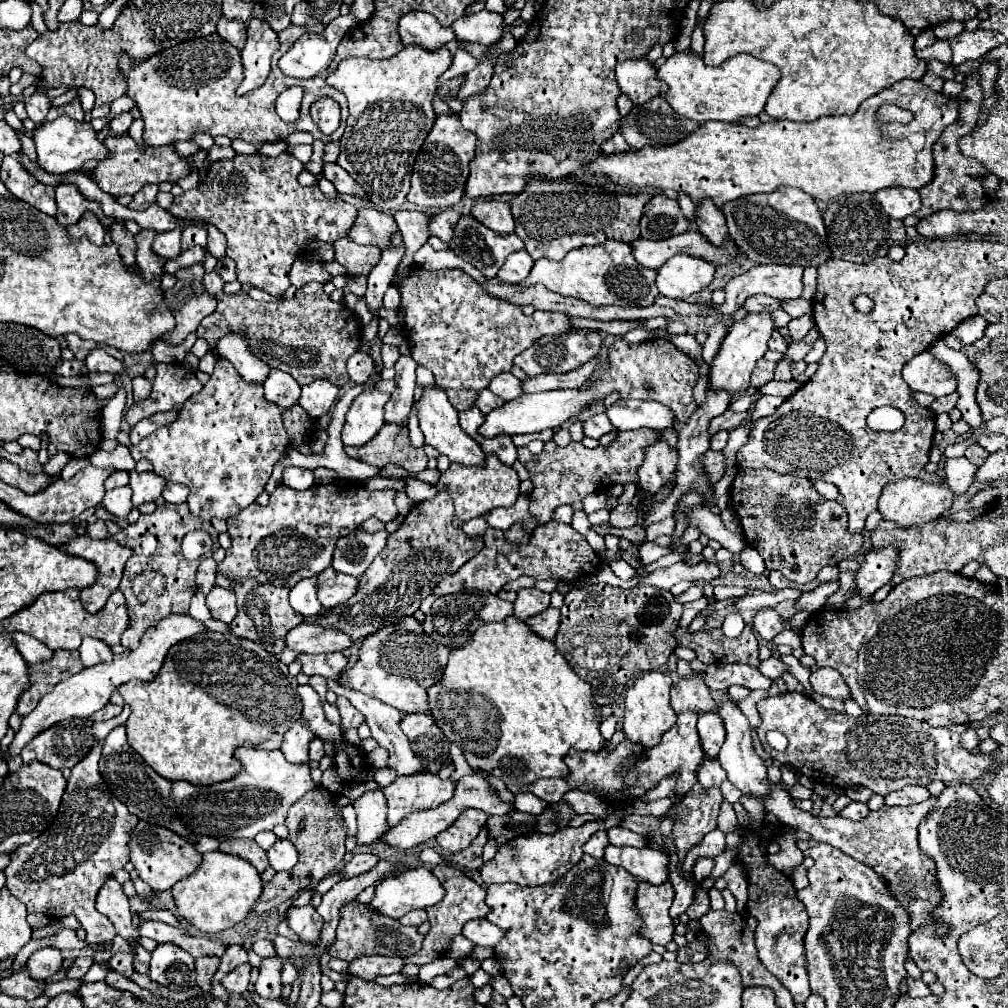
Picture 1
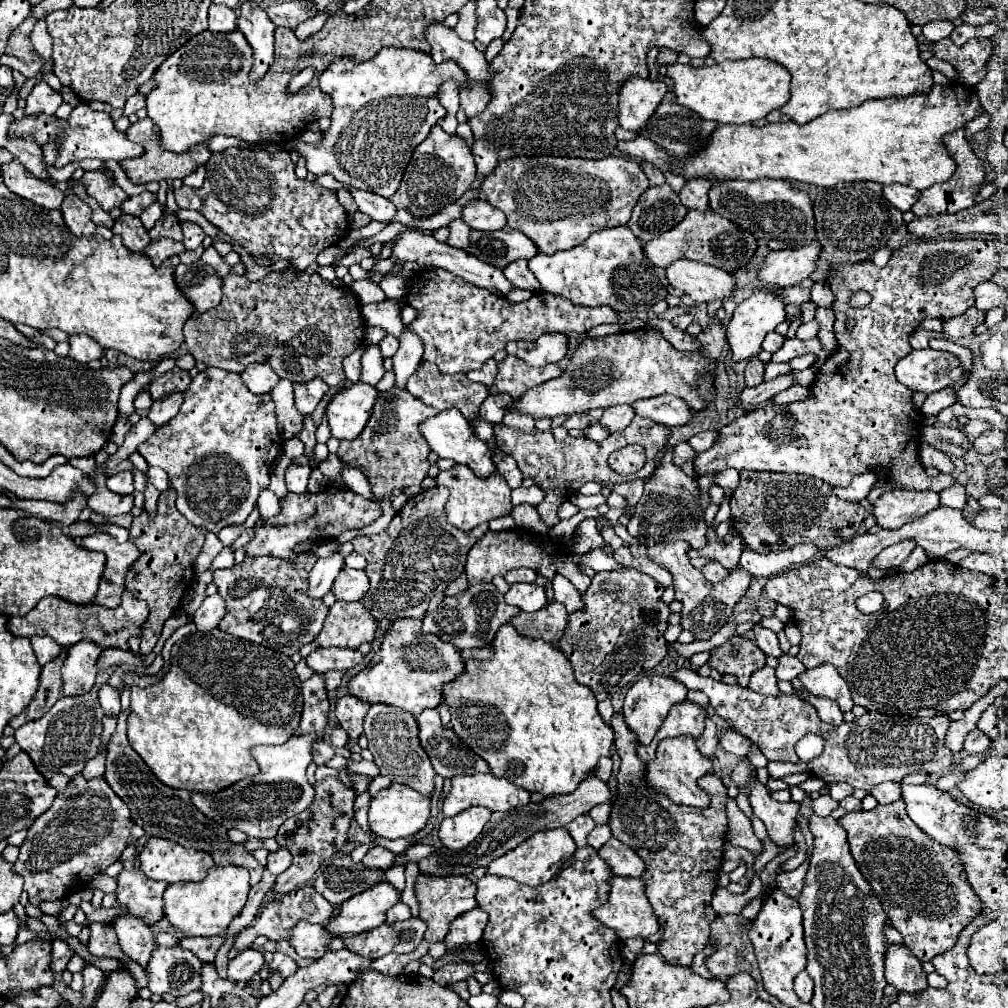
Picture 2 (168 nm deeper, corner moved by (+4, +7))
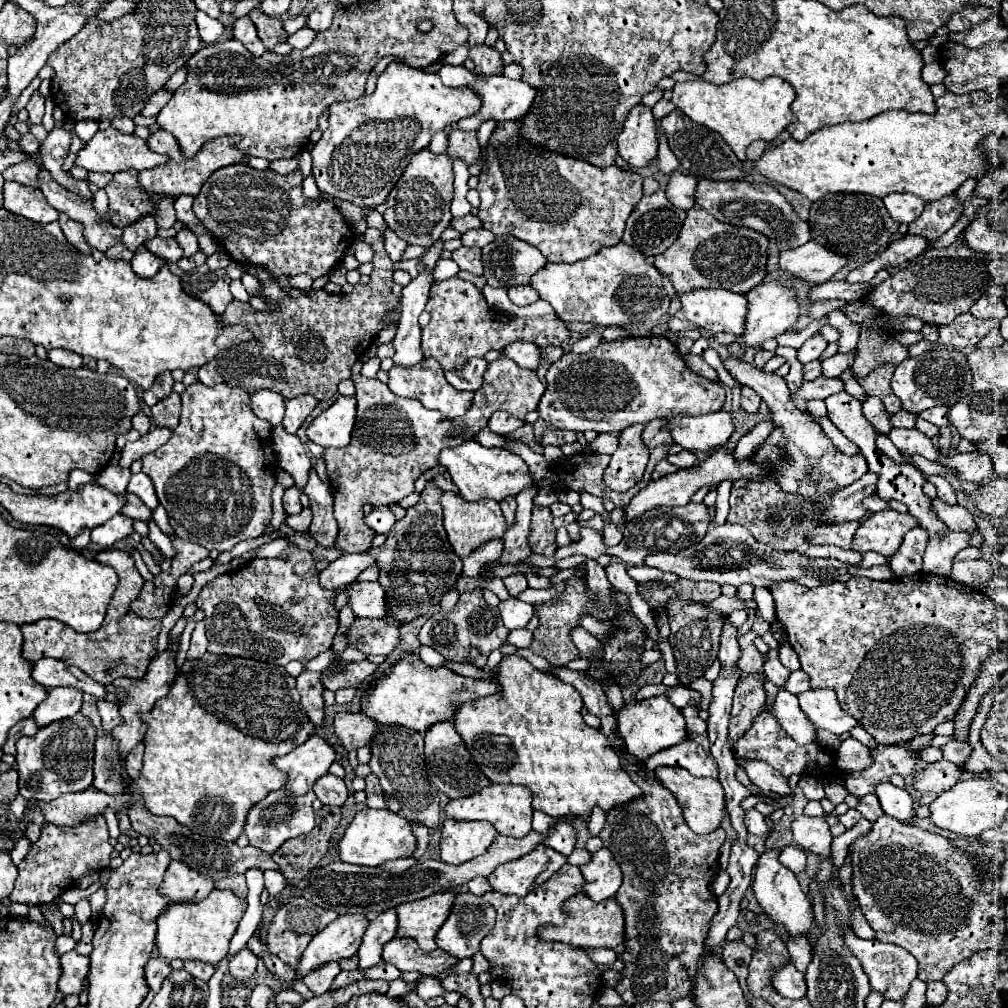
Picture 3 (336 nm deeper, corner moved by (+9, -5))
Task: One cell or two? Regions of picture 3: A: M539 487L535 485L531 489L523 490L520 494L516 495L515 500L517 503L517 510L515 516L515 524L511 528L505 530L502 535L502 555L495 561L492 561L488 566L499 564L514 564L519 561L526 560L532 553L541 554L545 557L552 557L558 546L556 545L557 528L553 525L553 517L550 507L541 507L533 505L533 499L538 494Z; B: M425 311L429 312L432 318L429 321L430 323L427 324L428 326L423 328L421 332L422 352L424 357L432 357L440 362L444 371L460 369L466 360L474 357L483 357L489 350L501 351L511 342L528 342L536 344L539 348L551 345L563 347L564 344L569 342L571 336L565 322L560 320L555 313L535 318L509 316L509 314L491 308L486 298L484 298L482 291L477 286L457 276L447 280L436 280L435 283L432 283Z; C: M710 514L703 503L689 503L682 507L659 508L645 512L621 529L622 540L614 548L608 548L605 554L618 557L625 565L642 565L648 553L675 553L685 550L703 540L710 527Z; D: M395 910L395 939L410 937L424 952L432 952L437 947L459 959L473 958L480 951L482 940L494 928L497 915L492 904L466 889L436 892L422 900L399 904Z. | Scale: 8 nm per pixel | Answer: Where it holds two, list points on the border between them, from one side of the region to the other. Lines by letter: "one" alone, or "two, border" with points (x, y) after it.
A: two, border (533, 505), (530, 511), (527, 533), (528, 547), (532, 552)
B: one
C: one
D: two, border (456, 891), (447, 916), (435, 931), (433, 939), (437, 946)

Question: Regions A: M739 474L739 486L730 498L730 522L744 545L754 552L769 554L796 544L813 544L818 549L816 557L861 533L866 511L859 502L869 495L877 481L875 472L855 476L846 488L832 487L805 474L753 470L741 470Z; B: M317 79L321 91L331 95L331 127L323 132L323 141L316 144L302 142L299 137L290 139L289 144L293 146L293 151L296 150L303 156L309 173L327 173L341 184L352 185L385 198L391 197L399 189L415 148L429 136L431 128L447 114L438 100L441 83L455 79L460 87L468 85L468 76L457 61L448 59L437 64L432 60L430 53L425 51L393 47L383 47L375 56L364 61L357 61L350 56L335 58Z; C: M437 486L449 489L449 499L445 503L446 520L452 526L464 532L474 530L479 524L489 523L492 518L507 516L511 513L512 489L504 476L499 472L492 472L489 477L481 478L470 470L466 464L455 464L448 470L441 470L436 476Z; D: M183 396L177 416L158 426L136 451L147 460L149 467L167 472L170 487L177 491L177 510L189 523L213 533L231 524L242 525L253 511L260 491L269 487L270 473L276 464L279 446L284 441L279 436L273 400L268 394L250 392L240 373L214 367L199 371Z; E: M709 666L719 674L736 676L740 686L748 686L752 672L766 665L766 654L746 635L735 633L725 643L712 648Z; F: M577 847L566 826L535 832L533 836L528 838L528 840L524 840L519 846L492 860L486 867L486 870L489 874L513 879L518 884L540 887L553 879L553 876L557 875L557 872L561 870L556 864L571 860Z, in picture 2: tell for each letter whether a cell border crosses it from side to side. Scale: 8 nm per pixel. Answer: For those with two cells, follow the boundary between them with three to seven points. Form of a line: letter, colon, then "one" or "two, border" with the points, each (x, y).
A: two, border (832, 487), (833, 492), (840, 498), (858, 502)
B: one
C: one
D: one
E: one
F: one

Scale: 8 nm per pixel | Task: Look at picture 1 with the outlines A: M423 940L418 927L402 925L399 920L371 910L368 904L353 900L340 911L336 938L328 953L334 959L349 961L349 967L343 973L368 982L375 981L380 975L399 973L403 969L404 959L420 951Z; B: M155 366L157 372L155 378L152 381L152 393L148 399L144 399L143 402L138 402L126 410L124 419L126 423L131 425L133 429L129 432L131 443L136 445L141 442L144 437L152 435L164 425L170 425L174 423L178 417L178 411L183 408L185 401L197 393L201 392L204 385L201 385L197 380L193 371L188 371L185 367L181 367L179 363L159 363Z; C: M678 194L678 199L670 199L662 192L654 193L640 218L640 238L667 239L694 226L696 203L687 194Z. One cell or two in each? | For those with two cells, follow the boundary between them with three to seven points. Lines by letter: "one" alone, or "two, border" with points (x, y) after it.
A: two, border (403, 959), (396, 955), (364, 954), (353, 958), (349, 962)
B: two, border (177, 412), (174, 409), (155, 412), (152, 415), (141, 418), (132, 427)
C: two, border (678, 199), (680, 211), (693, 225)

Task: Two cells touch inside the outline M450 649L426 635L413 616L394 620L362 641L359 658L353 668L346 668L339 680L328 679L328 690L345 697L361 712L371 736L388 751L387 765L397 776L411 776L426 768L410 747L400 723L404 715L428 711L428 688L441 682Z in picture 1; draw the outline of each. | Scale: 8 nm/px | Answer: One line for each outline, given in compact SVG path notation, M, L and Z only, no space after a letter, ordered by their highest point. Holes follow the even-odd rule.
M413 616L394 620L362 641L359 658L353 668L341 673L339 684L387 703L404 715L428 711L428 688L441 682L450 649L426 635Z
M328 679L328 690L335 693L335 695L340 697L345 697L348 701L351 702L351 705L361 712L364 717L364 722L367 723L371 736L375 741L377 741L379 747L388 751L387 765L389 769L395 771L397 776L411 776L416 773L425 772L426 768L424 763L422 763L417 755L413 753L413 750L410 747L409 739L403 734L400 723L404 717L404 714L398 709L387 705L369 695L364 695L359 691L354 691L353 689L348 689L344 685L339 684L338 680Z

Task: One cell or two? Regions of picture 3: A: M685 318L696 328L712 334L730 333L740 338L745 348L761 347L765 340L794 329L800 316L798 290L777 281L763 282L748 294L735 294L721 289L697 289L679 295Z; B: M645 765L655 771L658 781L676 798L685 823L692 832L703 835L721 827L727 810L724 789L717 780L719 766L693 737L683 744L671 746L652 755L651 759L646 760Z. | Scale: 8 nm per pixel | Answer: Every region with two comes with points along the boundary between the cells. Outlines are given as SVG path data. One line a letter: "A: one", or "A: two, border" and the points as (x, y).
A: two, border (746, 295), (748, 306), (744, 330), (740, 338)
B: two, border (655, 771), (664, 765), (679, 766), (694, 776), (713, 777), (716, 779)

